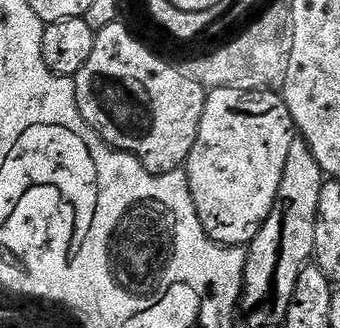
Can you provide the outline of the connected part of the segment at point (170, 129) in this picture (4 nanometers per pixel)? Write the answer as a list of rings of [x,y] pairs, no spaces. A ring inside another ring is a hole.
[[[118,19],[110,27],[102,27],[94,39],[94,51],[86,59],[86,67],[75,75],[76,102],[80,117],[107,145],[132,153],[151,173],[169,173],[181,168],[187,162],[190,151],[194,151],[194,139],[198,139],[198,127],[202,123],[202,111],[206,90],[194,79],[184,74],[183,68],[163,61],[151,53]]]

